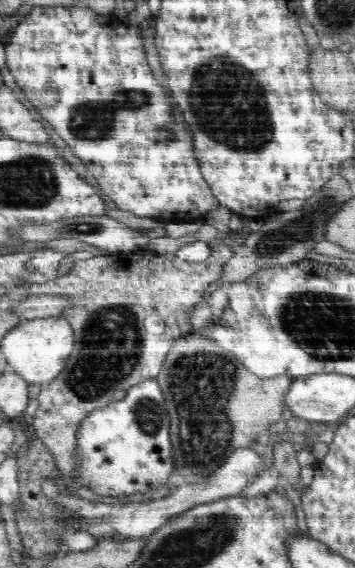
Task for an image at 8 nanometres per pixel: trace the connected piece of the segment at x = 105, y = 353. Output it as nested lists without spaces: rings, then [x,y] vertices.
[[[219,242],[210,253],[210,257],[200,263],[188,263],[176,257],[170,260],[167,255],[160,255],[152,250],[105,256],[92,255],[84,261],[78,261],[74,269],[64,277],[57,277],[41,284],[22,283],[29,296],[60,295],[71,300],[70,305],[62,311],[62,317],[72,326],[74,351],[70,353],[62,373],[54,381],[40,384],[41,390],[37,397],[39,407],[31,425],[34,435],[38,436],[54,454],[56,465],[68,477],[74,478],[76,473],[76,435],[80,423],[94,409],[106,407],[112,391],[127,391],[141,381],[160,375],[164,359],[174,341],[192,333],[190,311],[196,307],[196,303],[202,301],[204,289],[219,279],[223,265],[233,254],[234,251],[230,247]]]

